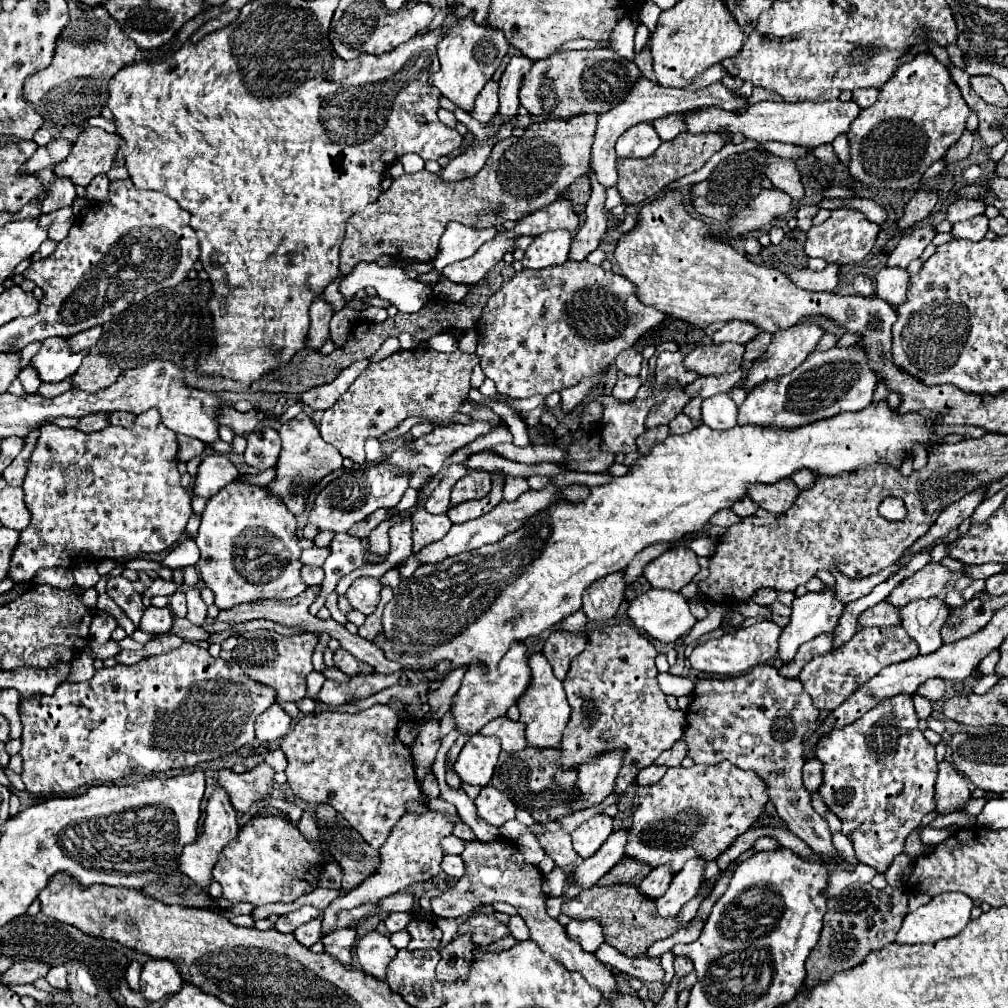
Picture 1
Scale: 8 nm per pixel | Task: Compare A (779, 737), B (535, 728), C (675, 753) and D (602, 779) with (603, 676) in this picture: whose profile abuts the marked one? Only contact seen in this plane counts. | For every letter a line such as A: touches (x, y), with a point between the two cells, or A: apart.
A: touches (685, 724)
B: touches (568, 716)
C: touches (667, 749)
D: touches (604, 752)

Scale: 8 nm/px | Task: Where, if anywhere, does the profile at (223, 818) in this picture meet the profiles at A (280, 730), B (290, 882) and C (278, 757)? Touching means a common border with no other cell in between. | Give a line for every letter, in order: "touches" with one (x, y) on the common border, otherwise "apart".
A: apart
B: touches (221, 851)
C: apart

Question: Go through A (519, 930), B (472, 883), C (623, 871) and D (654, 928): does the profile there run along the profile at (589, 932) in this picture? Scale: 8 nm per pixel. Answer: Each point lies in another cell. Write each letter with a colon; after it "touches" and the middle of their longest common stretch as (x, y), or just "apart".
A: apart
B: touches (576, 942)
C: apart
D: touches (596, 921)

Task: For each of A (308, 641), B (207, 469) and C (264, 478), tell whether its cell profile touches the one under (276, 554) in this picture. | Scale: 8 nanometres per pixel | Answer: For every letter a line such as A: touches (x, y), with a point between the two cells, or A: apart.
A: apart
B: touches (224, 487)
C: touches (251, 484)

